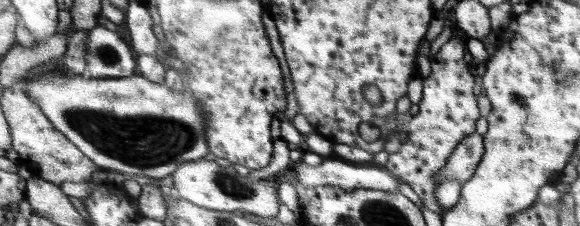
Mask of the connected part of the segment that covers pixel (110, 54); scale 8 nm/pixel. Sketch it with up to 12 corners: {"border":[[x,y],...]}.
{"border":[[105,25],[89,30],[88,79],[138,73],[136,51]]}

